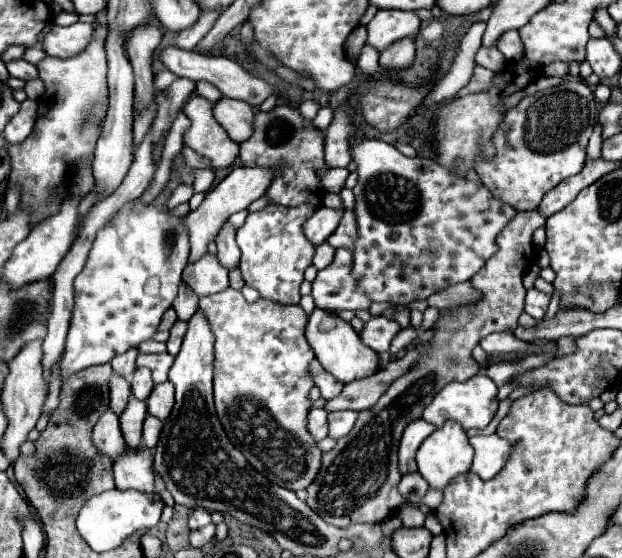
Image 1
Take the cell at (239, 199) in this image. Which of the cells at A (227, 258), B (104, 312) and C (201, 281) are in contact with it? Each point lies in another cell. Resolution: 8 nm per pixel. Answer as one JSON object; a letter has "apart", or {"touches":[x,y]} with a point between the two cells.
{"A":{"touches":[220,229]},"B":{"touches":[188,239]},"C":{"touches":[199,258]}}

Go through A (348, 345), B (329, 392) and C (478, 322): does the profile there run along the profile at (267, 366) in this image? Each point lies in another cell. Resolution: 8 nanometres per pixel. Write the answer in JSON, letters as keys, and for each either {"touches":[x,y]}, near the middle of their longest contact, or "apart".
{"A":{"touches":[306,339]},"B":{"touches":[310,373]},"C":{"touches":[318,473]}}

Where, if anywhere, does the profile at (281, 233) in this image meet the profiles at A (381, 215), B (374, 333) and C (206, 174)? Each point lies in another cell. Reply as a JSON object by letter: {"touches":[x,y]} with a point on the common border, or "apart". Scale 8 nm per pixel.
{"A":"apart","B":"apart","C":"apart"}

